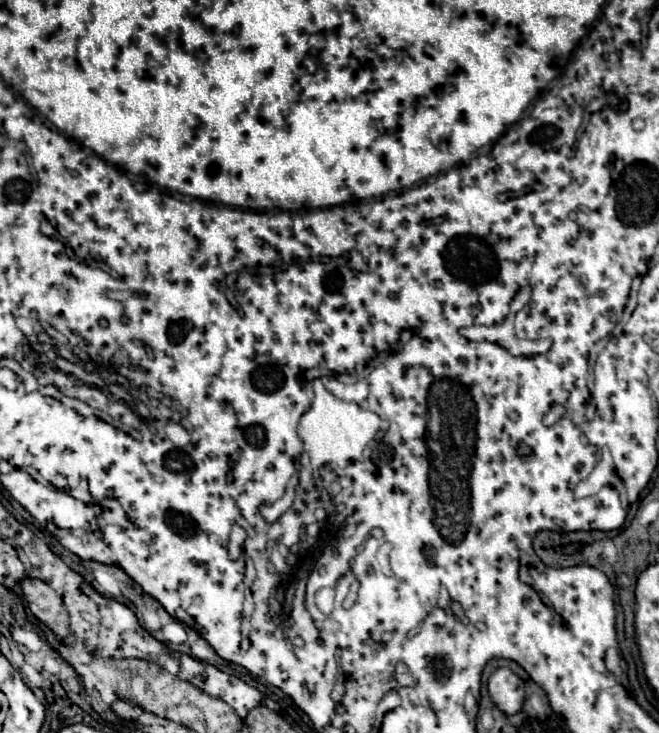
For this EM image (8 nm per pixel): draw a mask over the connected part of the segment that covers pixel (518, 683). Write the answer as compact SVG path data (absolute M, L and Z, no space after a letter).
M499 667L493 671L487 683L491 701L507 715L515 715L521 711L525 701L525 685L523 681L509 669Z

